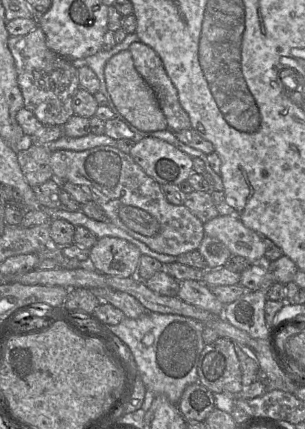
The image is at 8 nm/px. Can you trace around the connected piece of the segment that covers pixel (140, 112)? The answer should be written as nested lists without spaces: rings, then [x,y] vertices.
[[[124,50],[112,56],[104,68],[107,91],[117,111],[141,131],[153,132],[168,129],[167,121],[151,87],[134,66],[130,51]]]

